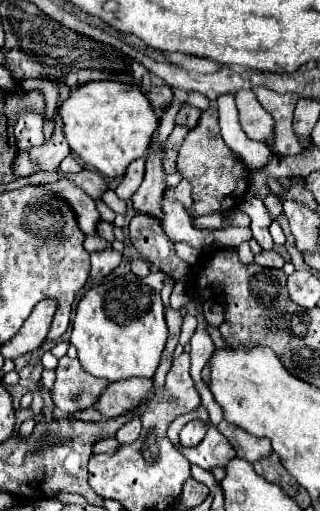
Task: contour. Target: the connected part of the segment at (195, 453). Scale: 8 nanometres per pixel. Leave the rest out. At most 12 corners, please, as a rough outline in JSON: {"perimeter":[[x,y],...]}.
{"perimeter":[[211,423],[197,447],[179,451],[201,469],[227,467],[235,449]]}

